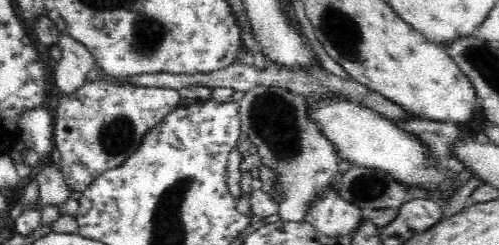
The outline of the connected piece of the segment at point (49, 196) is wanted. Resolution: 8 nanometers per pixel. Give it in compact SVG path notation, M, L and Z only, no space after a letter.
M52 161L39 165L33 174L40 186L40 202L42 206L61 206L70 199L72 191L65 182L61 169L57 169Z

